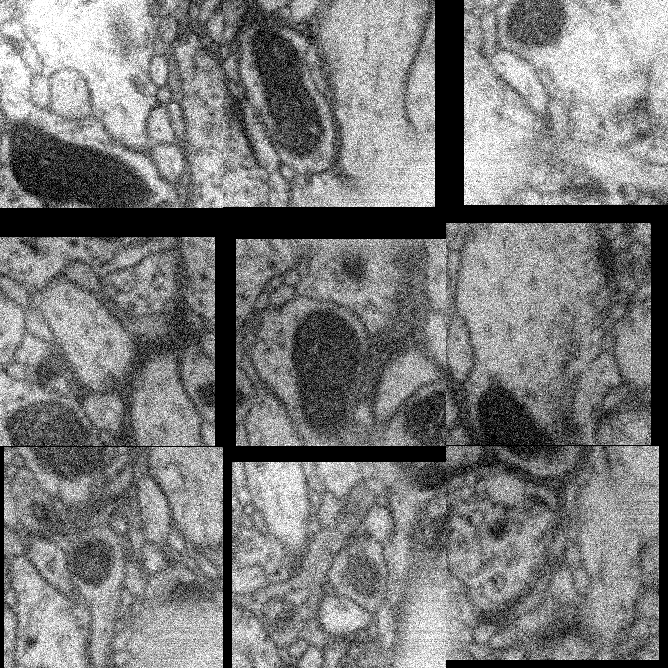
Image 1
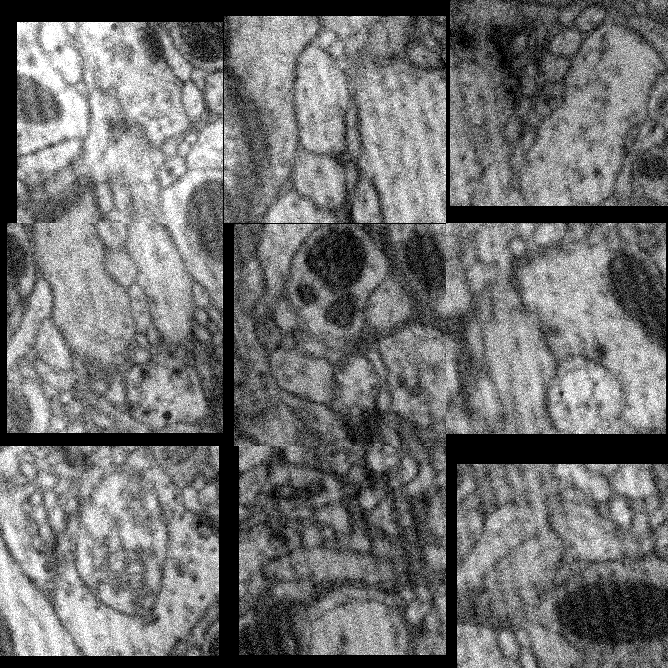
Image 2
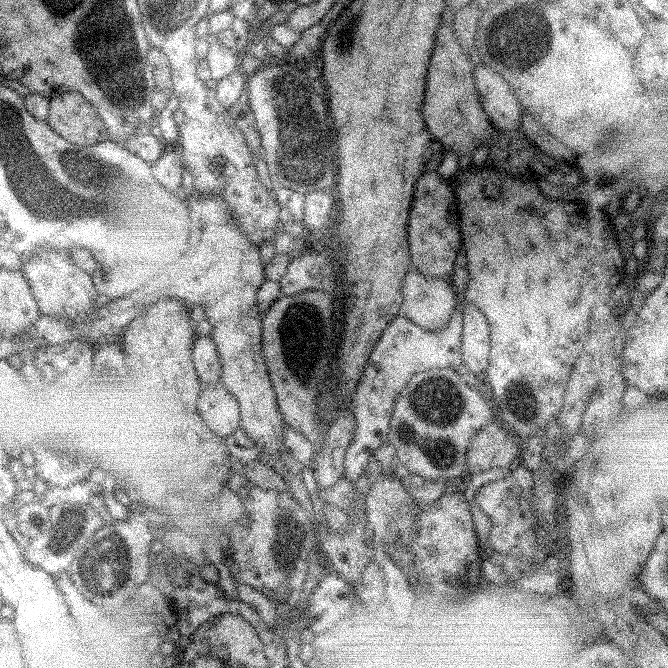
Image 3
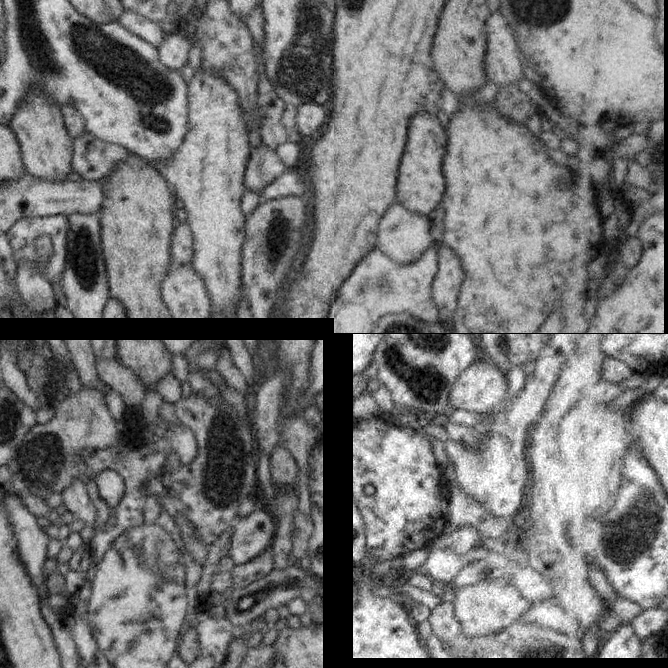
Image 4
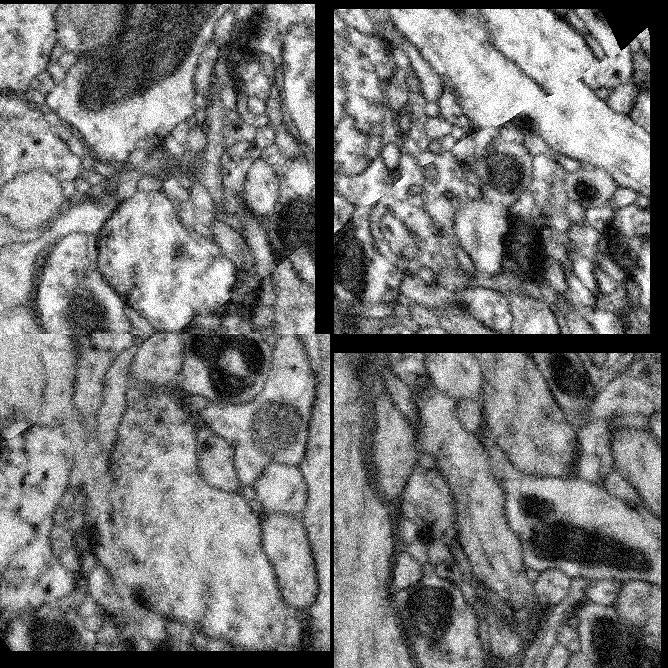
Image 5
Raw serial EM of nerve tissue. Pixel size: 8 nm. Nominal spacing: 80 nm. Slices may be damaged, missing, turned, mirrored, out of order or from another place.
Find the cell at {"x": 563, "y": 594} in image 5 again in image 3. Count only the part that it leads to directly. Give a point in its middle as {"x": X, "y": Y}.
{"x": 168, "y": 170}

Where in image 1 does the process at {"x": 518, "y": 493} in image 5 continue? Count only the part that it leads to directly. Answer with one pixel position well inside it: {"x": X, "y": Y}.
{"x": 53, "y": 178}

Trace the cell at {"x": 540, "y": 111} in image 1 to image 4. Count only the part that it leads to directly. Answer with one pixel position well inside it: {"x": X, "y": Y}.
{"x": 503, "y": 59}

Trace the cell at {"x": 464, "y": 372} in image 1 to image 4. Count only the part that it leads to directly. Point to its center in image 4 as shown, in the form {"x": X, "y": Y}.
{"x": 447, "y": 287}

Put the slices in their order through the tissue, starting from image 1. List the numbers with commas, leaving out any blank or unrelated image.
1, 2, 3, 4, 5

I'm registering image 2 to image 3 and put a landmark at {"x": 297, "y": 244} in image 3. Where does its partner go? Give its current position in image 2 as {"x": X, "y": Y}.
{"x": 199, "y": 123}

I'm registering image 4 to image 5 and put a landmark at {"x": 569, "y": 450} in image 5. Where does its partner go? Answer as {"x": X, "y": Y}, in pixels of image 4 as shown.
{"x": 107, "y": 166}

